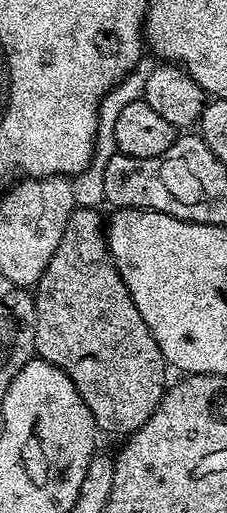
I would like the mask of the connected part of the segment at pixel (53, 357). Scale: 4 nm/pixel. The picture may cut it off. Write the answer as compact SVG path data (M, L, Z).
M76 207L75 213L69 218L69 222L65 222L65 234L61 234L61 243L57 246L57 250L53 250L53 258L49 258L49 266L45 266L45 274L41 274L38 284L34 285L35 356L40 360L49 361L50 364L56 364L62 372L69 374L69 378L73 382L73 386L77 386L85 406L89 406L91 417L95 420L96 429L100 433L123 432L122 434L130 434L136 432L141 426L145 426L145 422L149 422L149 418L158 410L163 393L169 387L169 379L167 380L169 365L167 359L161 354L161 350L149 330L149 326L145 326L145 318L141 318L141 314L137 310L137 306L133 302L125 282L121 278L117 266L113 262L111 251L107 245L105 216L102 216L101 212L98 207Z

